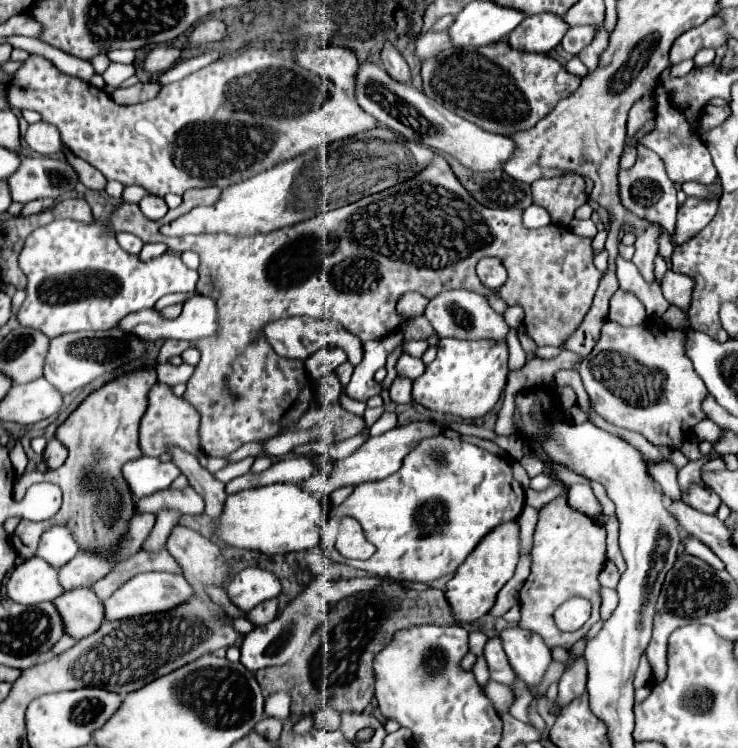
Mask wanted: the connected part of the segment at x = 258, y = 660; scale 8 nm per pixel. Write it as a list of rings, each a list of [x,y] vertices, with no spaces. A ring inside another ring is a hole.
[[[317,576],[273,622],[265,624],[265,626],[257,626],[253,632],[245,634],[243,642],[241,642],[241,664],[245,664],[245,668],[249,668],[251,672],[257,672],[261,668],[267,666],[279,666],[285,664],[287,660],[291,660],[291,656],[303,648],[309,640],[309,636],[315,632],[317,626],[321,626],[327,620],[329,610],[345,596],[351,596],[355,592],[363,592],[363,590],[371,590],[379,584],[381,580],[377,578],[357,578],[357,580],[339,580],[333,582],[325,576]]]

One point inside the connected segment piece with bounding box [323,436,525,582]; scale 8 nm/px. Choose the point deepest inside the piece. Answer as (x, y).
(424, 520)

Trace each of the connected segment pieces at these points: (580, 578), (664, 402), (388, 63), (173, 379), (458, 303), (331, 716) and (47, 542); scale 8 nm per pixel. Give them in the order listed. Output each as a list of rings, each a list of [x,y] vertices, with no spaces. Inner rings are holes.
[[[557,496],[539,512],[539,522],[533,534],[533,566],[531,576],[523,584],[519,592],[521,604],[521,628],[529,628],[537,632],[547,646],[563,646],[571,648],[579,638],[583,638],[589,628],[599,620],[599,606],[601,606],[601,584],[599,574],[605,568],[607,560],[607,532],[599,526],[593,518],[585,516],[583,512],[573,510],[567,504],[565,496]],[[573,596],[583,596],[591,600],[593,610],[591,618],[583,628],[577,632],[561,632],[555,626],[553,612]]]
[[[605,322],[601,330],[601,338],[595,344],[593,352],[581,362],[583,366],[583,386],[593,402],[595,412],[613,426],[627,428],[633,432],[643,434],[655,446],[669,446],[679,448],[689,430],[705,418],[701,412],[701,400],[707,394],[703,380],[695,374],[691,360],[685,356],[685,334],[661,326],[659,330],[653,322],[643,322],[633,328],[621,328],[619,324]],[[597,378],[613,378],[613,392],[603,386]]]
[[[385,42],[383,50],[381,50],[381,62],[383,62],[383,68],[387,68],[387,72],[389,72],[395,80],[405,80],[405,82],[409,82],[409,78],[411,78],[409,66],[407,66],[405,58],[401,56],[401,52],[399,52],[391,42]]]
[[[157,364],[155,366],[155,370],[157,370],[157,380],[161,382],[161,384],[167,384],[167,386],[175,386],[175,384],[185,384],[189,378],[191,378],[191,374],[193,374],[193,366],[189,366],[189,364],[181,364],[181,366],[173,366],[173,364]]]
[[[445,290],[429,300],[423,314],[435,332],[441,338],[461,338],[461,340],[481,340],[481,338],[499,338],[505,340],[507,324],[501,314],[497,314],[485,296],[471,290]]]
[[[331,706],[321,708],[313,718],[315,718],[315,726],[317,726],[317,728],[335,730],[335,728],[339,726],[339,716],[337,716],[337,712],[335,712]]]
[[[51,526],[47,534],[41,536],[37,556],[53,564],[55,568],[65,566],[79,552],[79,542],[69,526]]]

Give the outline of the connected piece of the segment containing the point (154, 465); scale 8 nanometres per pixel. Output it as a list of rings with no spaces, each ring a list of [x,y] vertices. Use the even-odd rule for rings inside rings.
[[[141,456],[123,466],[123,480],[127,482],[133,498],[167,490],[177,476],[181,476],[181,470],[173,462],[161,462],[151,456]]]

